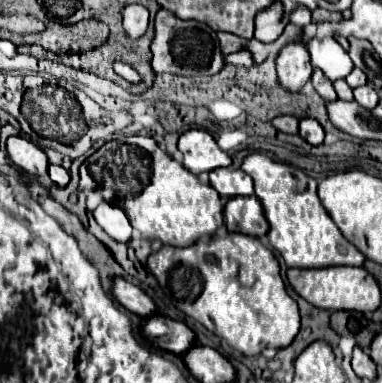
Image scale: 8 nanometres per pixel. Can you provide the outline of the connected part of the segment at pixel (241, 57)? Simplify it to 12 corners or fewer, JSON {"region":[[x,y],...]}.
{"region":[[250,52],[226,56],[226,62],[236,66],[252,66]]}

